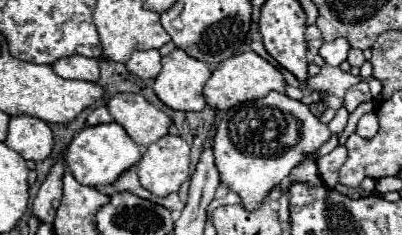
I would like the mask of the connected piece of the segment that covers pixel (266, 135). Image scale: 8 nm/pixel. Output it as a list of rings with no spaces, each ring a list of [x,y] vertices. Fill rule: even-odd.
[[[271,91],[263,99],[235,105],[221,115],[213,137],[215,165],[221,181],[243,199],[243,207],[255,209],[303,157],[315,153],[329,137],[331,131],[327,125],[323,125],[305,103],[289,99],[285,93]]]

